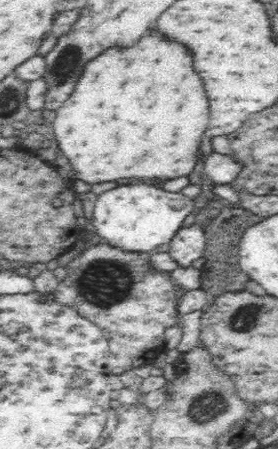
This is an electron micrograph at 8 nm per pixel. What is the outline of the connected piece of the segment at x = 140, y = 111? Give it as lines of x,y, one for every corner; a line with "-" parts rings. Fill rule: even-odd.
160,31
142,35
132,47
110,45
96,59
84,63
68,99
56,110
51,123
60,151
67,157
74,179
86,183
114,179
145,179
188,176
200,157
200,143
208,129
210,101
200,75
194,71
194,53
186,45
168,39

